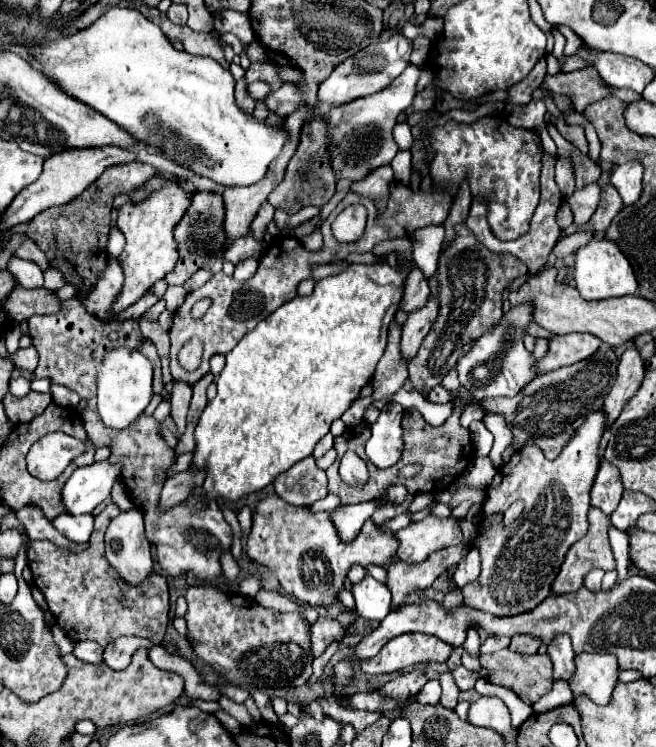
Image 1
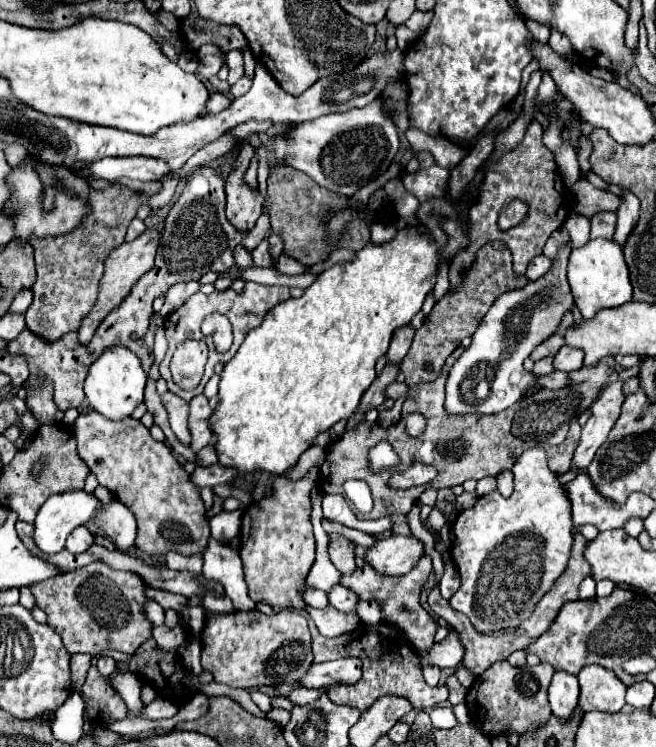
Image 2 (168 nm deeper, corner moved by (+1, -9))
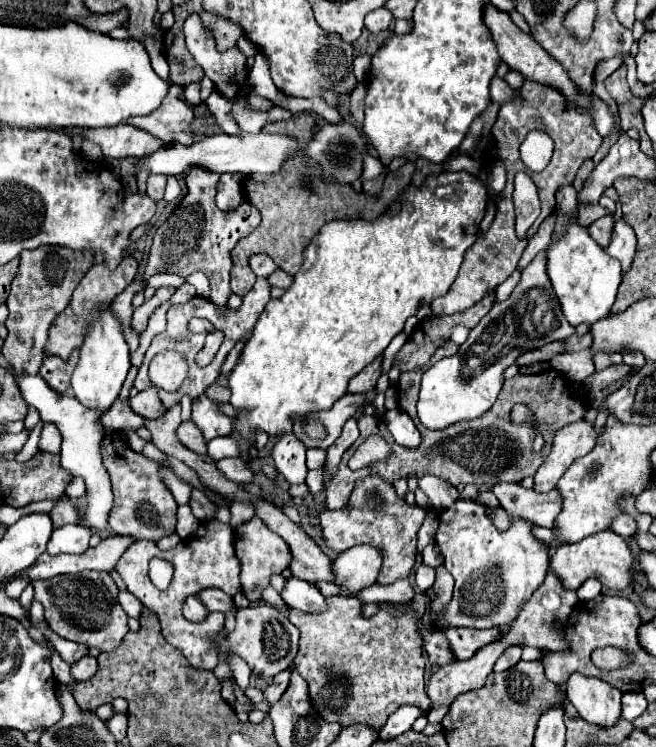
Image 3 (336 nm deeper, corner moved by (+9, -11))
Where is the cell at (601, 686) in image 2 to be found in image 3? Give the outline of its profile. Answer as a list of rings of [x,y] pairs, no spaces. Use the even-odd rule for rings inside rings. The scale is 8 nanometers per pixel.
[[[571,675],[567,681],[567,699],[587,723],[613,727],[621,719],[621,691],[615,691],[615,687],[601,679]]]

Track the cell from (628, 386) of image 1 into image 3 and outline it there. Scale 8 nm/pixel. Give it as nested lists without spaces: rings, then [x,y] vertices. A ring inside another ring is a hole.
[[[581,419],[579,423],[573,423],[569,427],[563,427],[553,437],[553,447],[543,465],[533,475],[533,491],[547,493],[555,487],[555,483],[563,477],[567,467],[579,459],[585,457],[597,443],[595,429],[589,421]]]

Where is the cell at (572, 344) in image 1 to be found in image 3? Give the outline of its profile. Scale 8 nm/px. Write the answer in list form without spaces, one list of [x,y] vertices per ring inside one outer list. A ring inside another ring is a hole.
[[[587,333],[587,335],[583,335],[583,337],[571,335],[571,339],[565,341],[565,349],[567,349],[567,351],[583,351],[583,349],[591,347],[591,343],[593,343],[591,333]]]

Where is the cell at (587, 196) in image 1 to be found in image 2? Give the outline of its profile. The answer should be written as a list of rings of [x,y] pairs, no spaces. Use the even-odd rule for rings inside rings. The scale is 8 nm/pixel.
[[[623,189],[619,199],[621,199],[621,205],[617,207],[617,229],[613,239],[623,245],[623,241],[627,239],[627,233],[631,233],[631,229],[635,227],[635,221],[639,219],[639,199],[629,189]]]

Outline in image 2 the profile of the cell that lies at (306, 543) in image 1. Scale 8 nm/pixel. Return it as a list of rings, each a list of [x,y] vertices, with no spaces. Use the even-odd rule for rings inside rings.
[[[309,469],[309,473],[297,481],[275,477],[273,495],[249,505],[243,511],[239,553],[245,565],[245,581],[253,601],[263,601],[279,609],[307,609],[307,603],[303,601],[303,589],[307,589],[305,579],[315,563],[317,551],[311,525],[309,493],[317,485],[317,479],[319,469]]]

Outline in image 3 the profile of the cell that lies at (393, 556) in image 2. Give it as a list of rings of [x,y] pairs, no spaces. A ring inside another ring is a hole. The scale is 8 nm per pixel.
[[[351,547],[333,559],[333,583],[355,595],[377,581],[379,567],[381,555],[375,551],[375,547]]]

